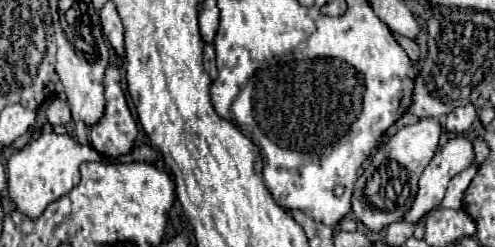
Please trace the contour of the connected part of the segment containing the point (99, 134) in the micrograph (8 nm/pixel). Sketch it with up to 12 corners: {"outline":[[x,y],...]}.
{"outline":[[115,66],[105,70],[105,112],[87,128],[103,156],[129,154],[137,124]]}

